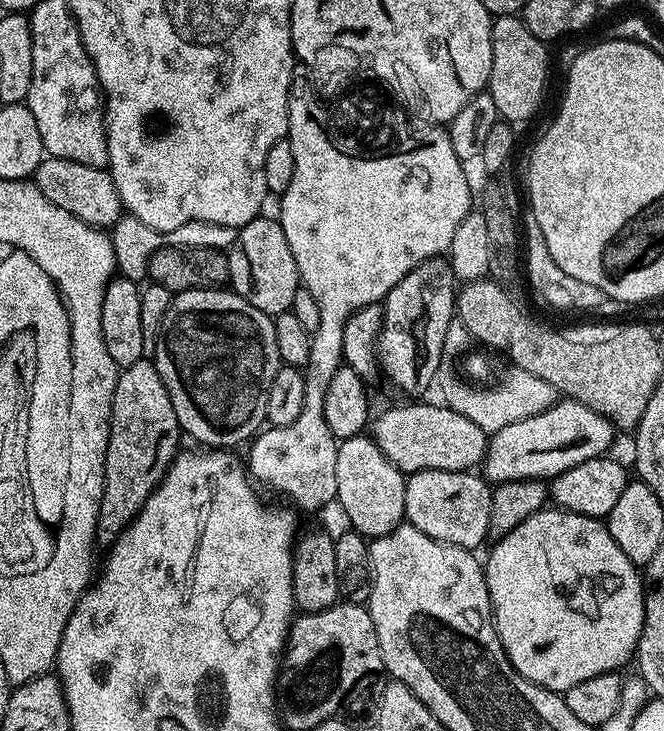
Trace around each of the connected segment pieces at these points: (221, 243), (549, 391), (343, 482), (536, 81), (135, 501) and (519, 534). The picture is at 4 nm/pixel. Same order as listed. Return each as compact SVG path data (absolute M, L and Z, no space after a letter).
M127 214L121 215L121 218L110 230L112 245L115 250L117 271L127 277L128 280L136 283L141 283L147 279L149 260L159 249L166 247L186 247L212 248L223 251L232 246L236 240L236 233L237 229L235 228L204 222L188 222L180 226L178 230L160 232Z
M448 366L441 367L438 380L439 383L444 383L443 403L458 414L466 414L466 418L470 418L474 426L489 434L502 430L502 426L510 426L510 422L522 422L522 418L542 414L542 410L556 403L558 393L554 386L550 386L550 382L534 378L534 374L515 366L509 369L493 388L488 388L490 386L473 386L464 378L456 380L455 374L448 369Z
M361 434L358 436L351 436L348 440L341 440L336 445L338 450L338 463L336 464L336 481L338 481L338 490L336 491L335 503L340 504L340 508L344 511L344 516L349 520L351 527L359 532L365 538L375 538L377 536L385 536L395 530L396 527L404 520L404 507L406 506L406 486L404 481L406 479L405 473L398 470L398 466L394 466L394 462L390 462L390 458L386 458L386 454L382 454L382 450L378 450L376 441L372 439L371 435Z
M519 15L496 16L492 22L492 65L487 92L494 98L497 113L519 126L540 108L548 88L548 48L524 24Z
M145 358L134 362L134 366L123 369L117 375L114 386L114 402L112 403L112 425L110 438L106 446L106 470L104 471L104 493L102 506L98 506L98 526L96 527L96 543L100 546L110 546L124 533L132 519L142 510L146 498L154 491L168 468L178 455L181 447L182 429L174 414L174 402L170 402L170 394L158 374L155 363Z
M546 506L540 512L526 518L526 522L514 526L514 530L499 537L493 544L496 545L493 546L488 560L483 561L486 590L490 594L490 602L492 603L492 620L496 624L496 633L510 658L510 662L518 670L518 674L522 674L522 678L526 678L551 692L563 694L574 686L578 686L578 682L586 682L586 678L594 678L598 674L620 670L627 660L629 663L635 657L636 647L644 625L644 589L646 584L641 573L640 576L636 573L639 572L637 565L632 564L630 558L626 558L626 554L622 554L622 546L618 546L618 542L614 542L614 538L608 532L607 523L601 522L594 516L583 516L566 512L555 506Z

